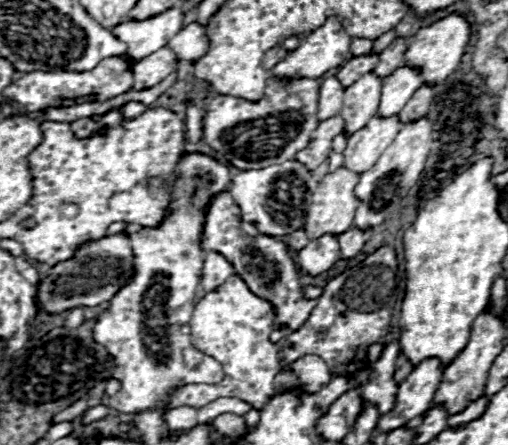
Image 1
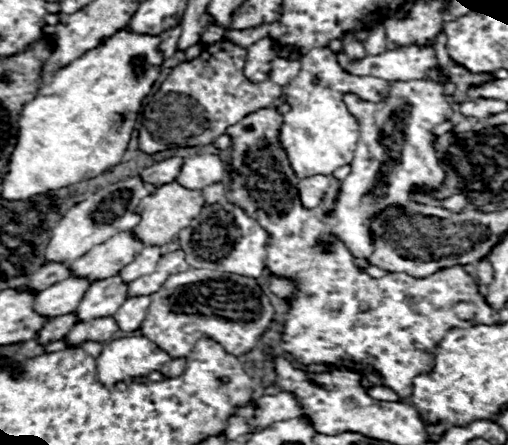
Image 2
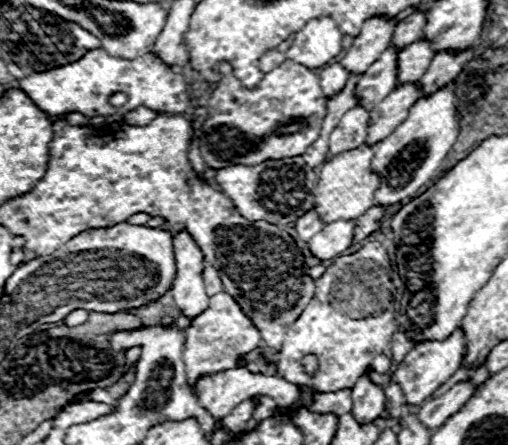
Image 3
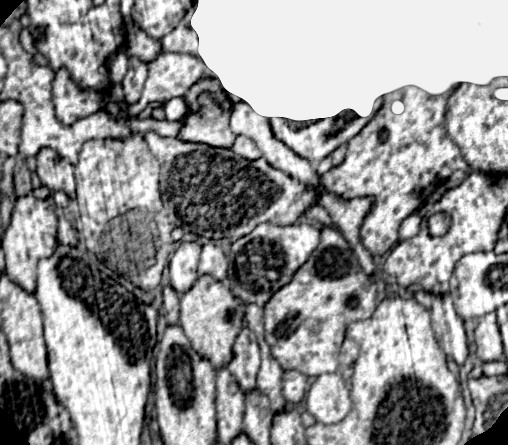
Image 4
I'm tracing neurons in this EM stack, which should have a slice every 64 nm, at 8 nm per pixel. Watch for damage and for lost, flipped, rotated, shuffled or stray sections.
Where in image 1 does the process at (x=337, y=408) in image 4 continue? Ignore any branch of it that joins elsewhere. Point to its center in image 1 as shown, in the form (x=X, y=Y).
(x=329, y=47)

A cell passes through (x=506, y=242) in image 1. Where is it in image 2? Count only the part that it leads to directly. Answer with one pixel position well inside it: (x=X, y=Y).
(x=79, y=123)

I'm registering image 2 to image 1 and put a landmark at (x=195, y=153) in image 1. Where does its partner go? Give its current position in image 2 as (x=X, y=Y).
(x=282, y=309)

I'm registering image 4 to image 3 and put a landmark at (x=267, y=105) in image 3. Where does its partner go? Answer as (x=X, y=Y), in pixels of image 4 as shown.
(x=322, y=319)

